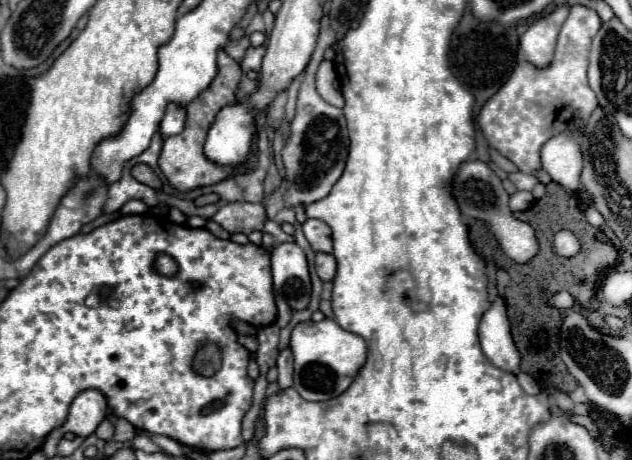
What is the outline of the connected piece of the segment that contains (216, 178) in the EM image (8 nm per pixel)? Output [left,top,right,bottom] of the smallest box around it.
[160,49,258,191]

